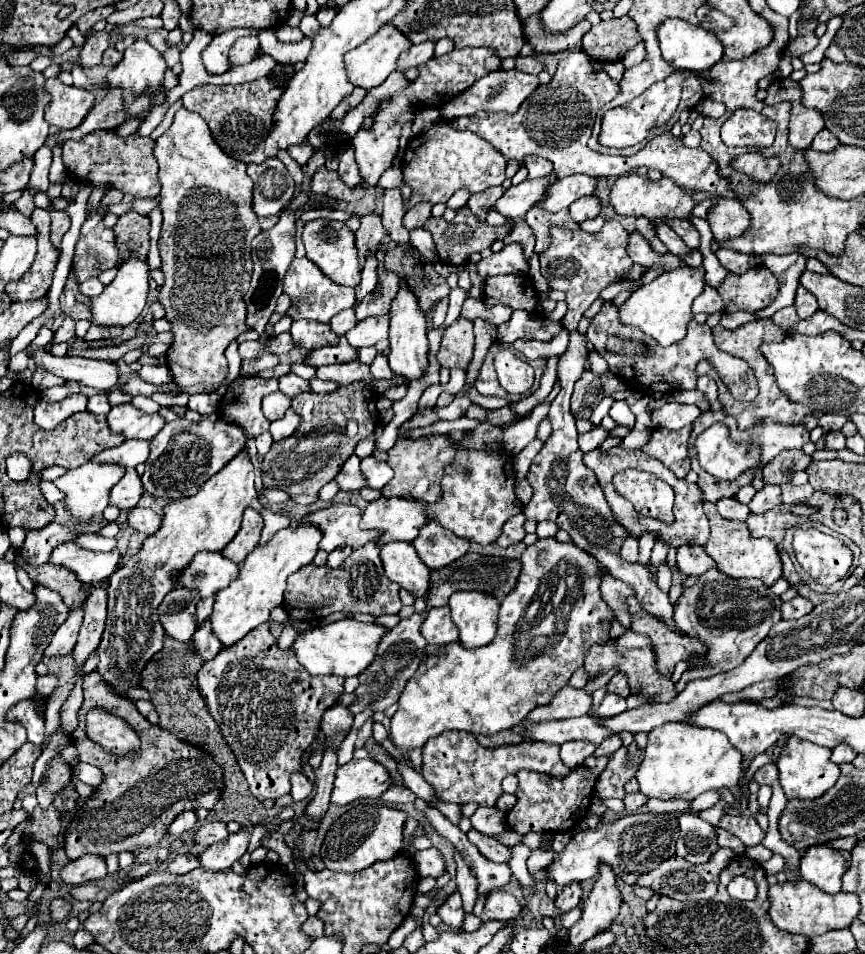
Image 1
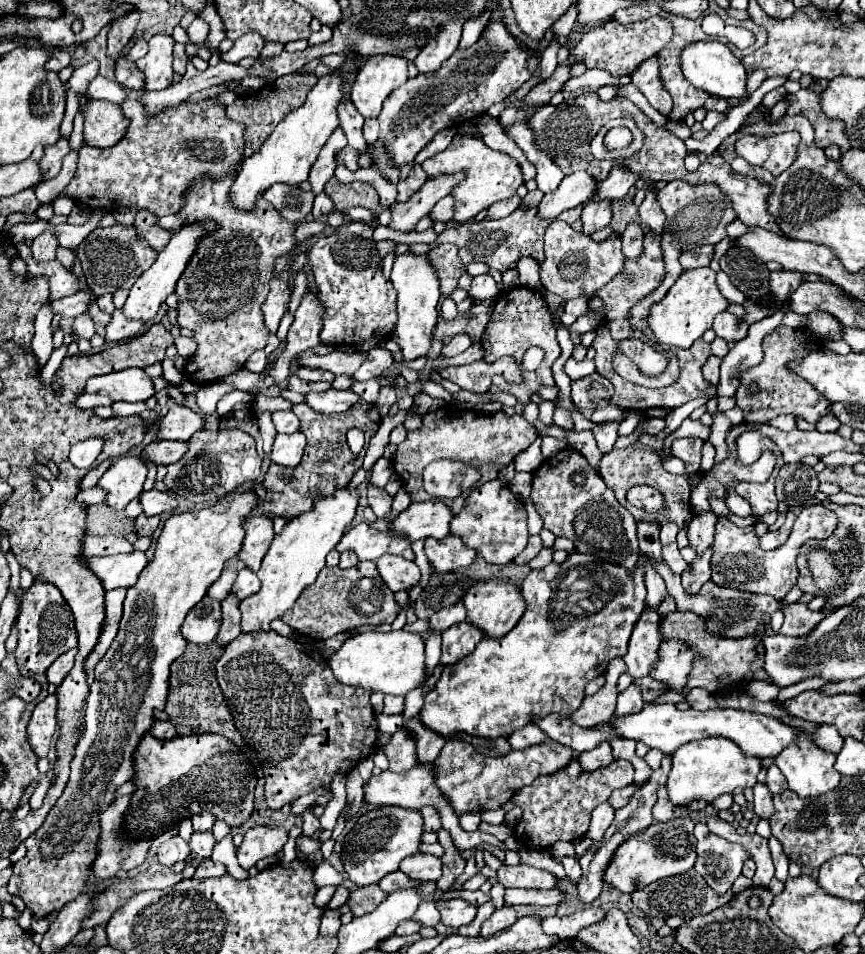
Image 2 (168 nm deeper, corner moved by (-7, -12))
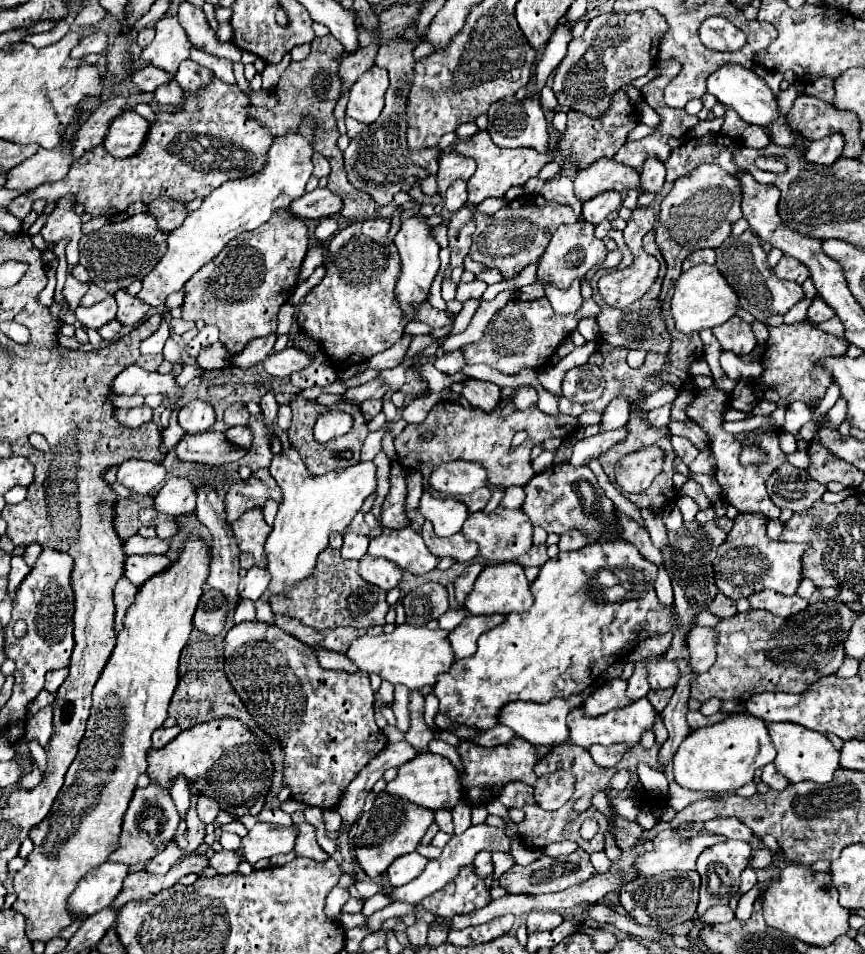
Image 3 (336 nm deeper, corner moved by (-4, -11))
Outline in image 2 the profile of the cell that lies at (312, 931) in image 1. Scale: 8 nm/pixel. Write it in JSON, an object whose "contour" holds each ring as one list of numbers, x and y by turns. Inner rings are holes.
{"contour":[[327,910,321,918,321,928,319,934,321,936,337,936,339,928,341,928,341,920,339,920,339,912,337,910]]}

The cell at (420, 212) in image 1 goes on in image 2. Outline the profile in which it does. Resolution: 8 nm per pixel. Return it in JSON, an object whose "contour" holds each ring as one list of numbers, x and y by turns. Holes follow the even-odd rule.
{"contour":[[451,196,441,198,441,200,433,206,433,210,431,210,431,214,429,214,431,222,435,222,435,220,439,220,439,222,449,222,449,220,451,220,451,204,453,204]]}

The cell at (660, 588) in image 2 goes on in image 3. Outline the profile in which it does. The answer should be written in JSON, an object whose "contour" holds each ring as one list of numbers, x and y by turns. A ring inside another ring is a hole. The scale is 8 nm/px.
{"contour":[[662,569,662,571,658,571,658,579,656,579,654,589,656,589,658,599,660,599,664,605,672,605,672,603,674,603,674,595,672,595,670,577,668,577,668,573,666,573,664,569]]}

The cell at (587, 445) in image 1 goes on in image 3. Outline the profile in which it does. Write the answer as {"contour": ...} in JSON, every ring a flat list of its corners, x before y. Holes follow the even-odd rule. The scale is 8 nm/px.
{"contour":[[614,397,606,411,604,411,604,421,602,421,602,431,612,431,612,429,620,429,628,423,628,415,630,415,630,403,628,397]]}

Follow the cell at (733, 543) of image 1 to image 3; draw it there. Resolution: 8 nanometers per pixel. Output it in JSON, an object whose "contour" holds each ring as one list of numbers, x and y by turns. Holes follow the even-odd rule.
{"contour":[[738,513,726,543,718,547,718,557,714,563,716,585,726,597,734,601,740,597,748,597,752,591,762,589,772,589,782,595,794,595,800,585,800,555,804,553,804,545,768,539,766,523,768,519,762,513]]}

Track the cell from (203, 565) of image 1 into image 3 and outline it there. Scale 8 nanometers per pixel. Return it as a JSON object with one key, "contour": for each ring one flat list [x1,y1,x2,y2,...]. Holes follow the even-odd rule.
{"contour":[[252,567,240,581,238,585,238,593,244,599,252,599,258,601,262,597,262,593,268,589,270,585,270,573,266,571,266,567]]}

